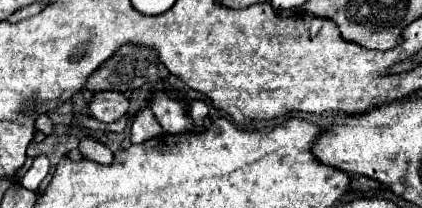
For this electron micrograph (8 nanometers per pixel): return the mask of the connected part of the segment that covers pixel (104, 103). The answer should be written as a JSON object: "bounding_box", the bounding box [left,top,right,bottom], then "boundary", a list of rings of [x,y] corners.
{"bounding_box":[90,91,130,123],"boundary":[[[118,91],[94,93],[90,103],[90,115],[98,121],[112,123],[112,121],[118,121],[122,115],[126,115],[128,107],[130,107],[130,101],[124,93],[118,93]]]}

